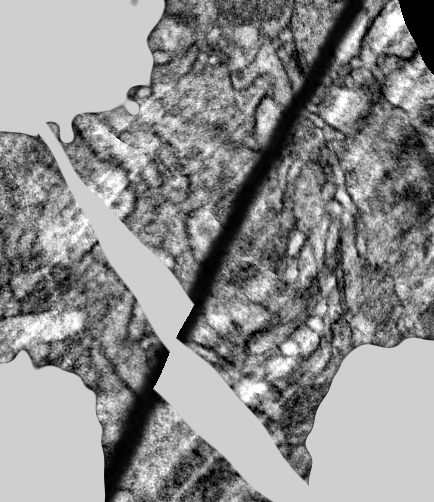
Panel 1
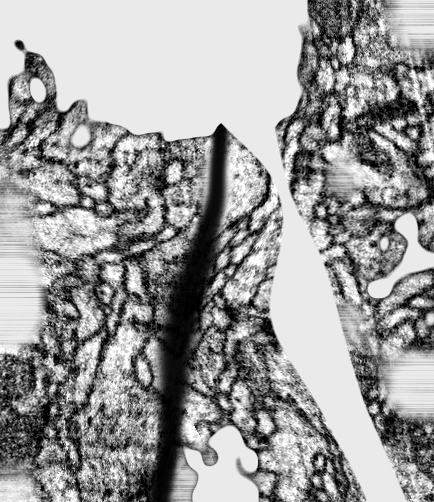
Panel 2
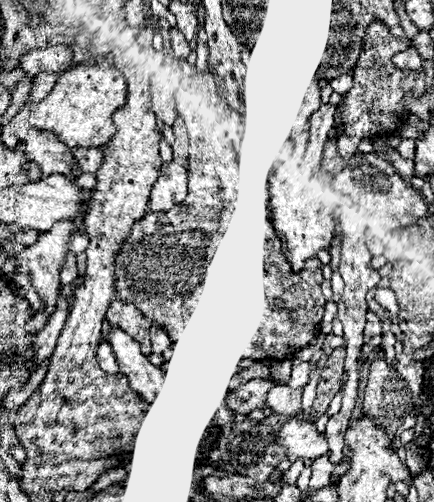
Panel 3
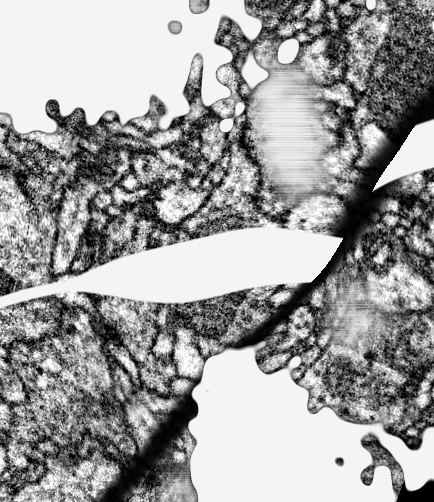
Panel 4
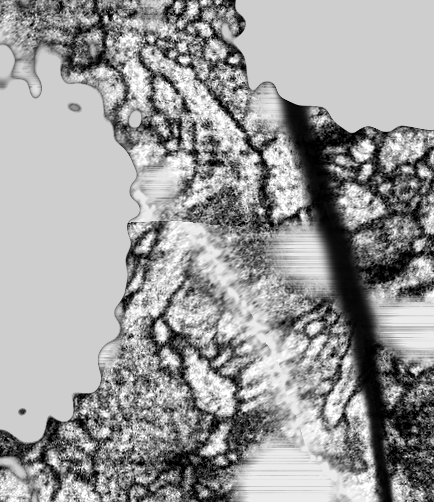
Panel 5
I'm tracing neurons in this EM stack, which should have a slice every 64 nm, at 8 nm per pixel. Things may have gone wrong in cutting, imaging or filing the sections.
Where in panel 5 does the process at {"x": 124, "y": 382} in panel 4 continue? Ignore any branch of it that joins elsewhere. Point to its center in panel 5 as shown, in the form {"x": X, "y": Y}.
{"x": 172, "y": 362}

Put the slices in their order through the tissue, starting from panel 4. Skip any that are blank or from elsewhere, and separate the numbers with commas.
4, 1, 5, 3, 2

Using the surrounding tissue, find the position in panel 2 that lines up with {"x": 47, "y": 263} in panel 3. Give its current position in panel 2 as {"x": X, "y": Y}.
{"x": 83, "y": 285}

